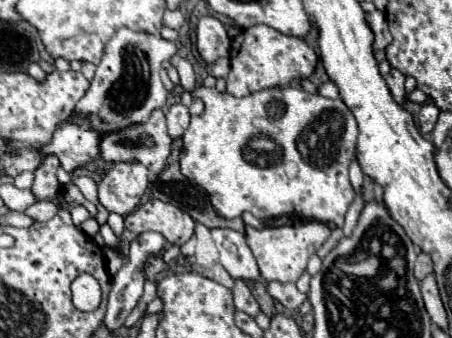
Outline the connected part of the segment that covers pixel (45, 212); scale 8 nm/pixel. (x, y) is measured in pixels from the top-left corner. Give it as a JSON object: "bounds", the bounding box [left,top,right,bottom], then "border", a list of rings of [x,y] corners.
{"bounds":[24,201,58,223],"border":[[[38,201],[38,203],[30,205],[24,213],[28,217],[32,217],[36,223],[44,223],[44,221],[52,219],[56,215],[56,211],[58,211],[56,203],[52,203],[52,201]]]}

